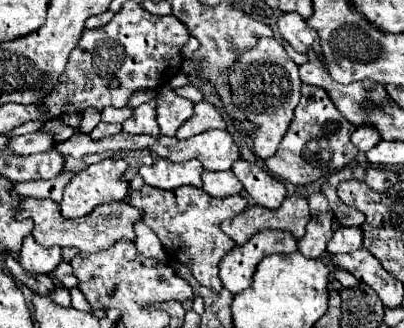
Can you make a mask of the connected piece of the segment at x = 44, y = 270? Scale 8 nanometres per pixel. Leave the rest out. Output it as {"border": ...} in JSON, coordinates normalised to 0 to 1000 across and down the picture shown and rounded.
{"border":[[[77,720],[57,726],[52,750],[52,811],[72,835],[126,835],[136,811],[151,799],[151,756],[106,756],[87,744]]]}

